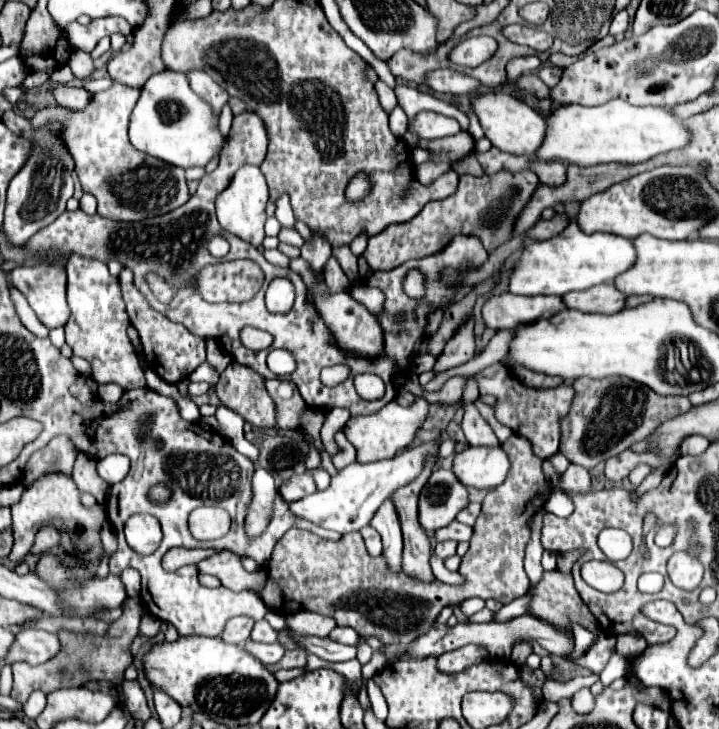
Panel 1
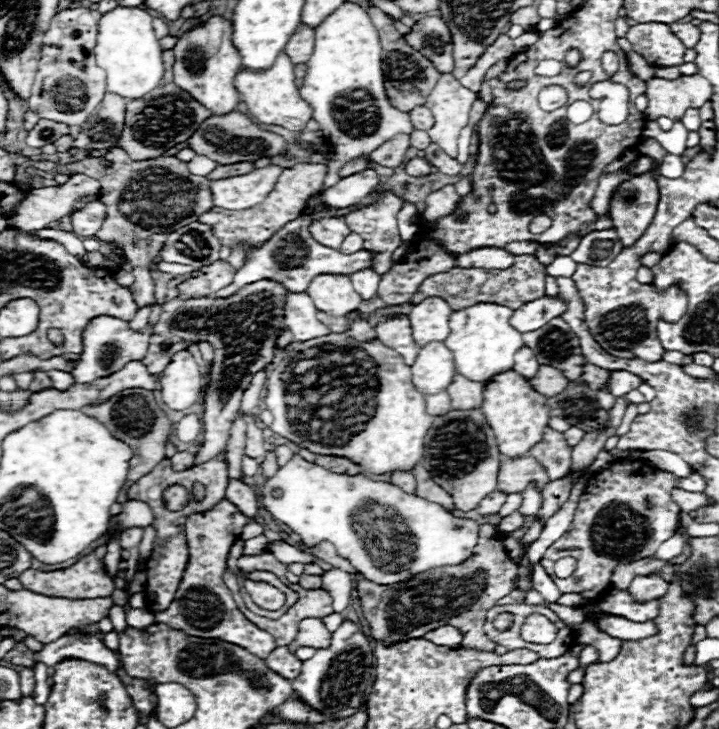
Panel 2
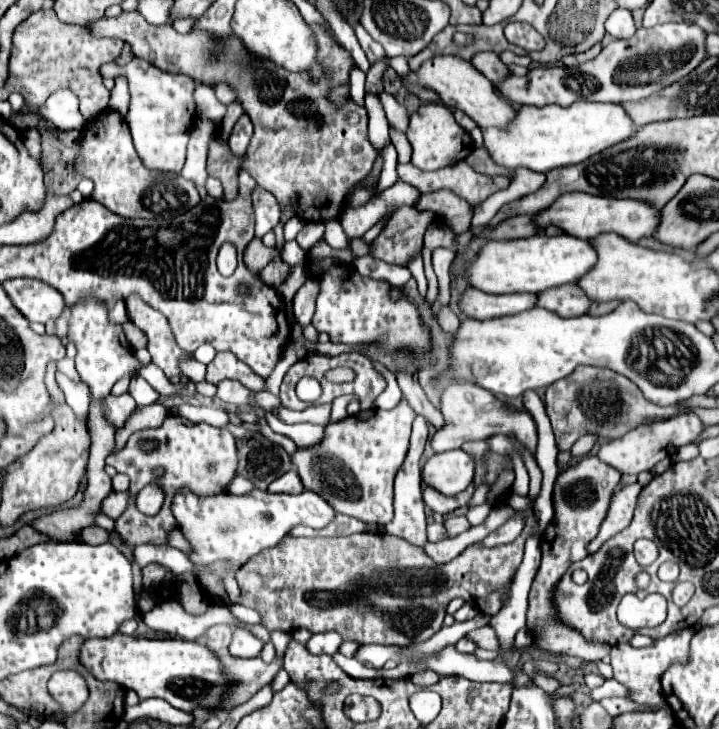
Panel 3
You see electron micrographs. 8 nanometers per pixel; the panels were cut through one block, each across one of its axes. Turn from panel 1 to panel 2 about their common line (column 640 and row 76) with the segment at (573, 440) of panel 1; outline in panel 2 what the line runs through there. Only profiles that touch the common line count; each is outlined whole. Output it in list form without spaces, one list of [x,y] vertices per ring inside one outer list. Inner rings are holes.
[[[368,6],[368,14],[370,14],[374,26],[380,32],[380,40],[382,40],[382,70],[384,70],[384,80],[386,80],[384,86],[386,86],[386,94],[388,94],[390,102],[402,112],[410,112],[416,106],[426,104],[426,98],[430,96],[430,90],[438,82],[440,72],[418,50],[414,50],[414,48],[410,48],[406,44],[406,40],[394,28],[394,24],[388,18],[386,12],[382,12],[376,6]]]

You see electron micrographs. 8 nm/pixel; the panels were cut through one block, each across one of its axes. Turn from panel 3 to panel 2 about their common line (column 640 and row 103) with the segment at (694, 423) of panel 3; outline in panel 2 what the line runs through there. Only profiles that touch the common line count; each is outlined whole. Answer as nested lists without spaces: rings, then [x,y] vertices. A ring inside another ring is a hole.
[[[442,74],[434,90],[430,92],[426,106],[432,110],[434,128],[428,130],[430,140],[438,144],[448,156],[456,158],[458,136],[468,124],[468,114],[476,94],[464,88],[452,74]]]

